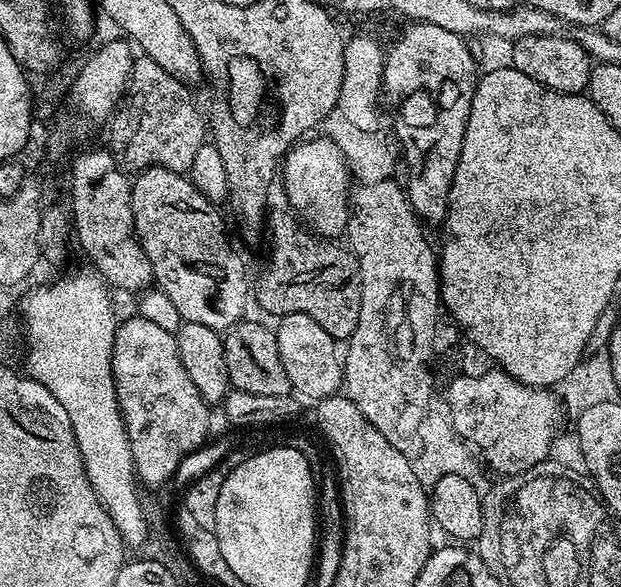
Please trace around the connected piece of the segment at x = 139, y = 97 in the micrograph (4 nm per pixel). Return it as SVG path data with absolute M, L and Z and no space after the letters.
M144 57L133 60L127 94L123 99L125 124L113 135L111 150L117 162L129 173L140 173L148 167L162 167L188 172L199 145L207 141L207 123L195 104L189 100L190 88L180 83L163 65Z

